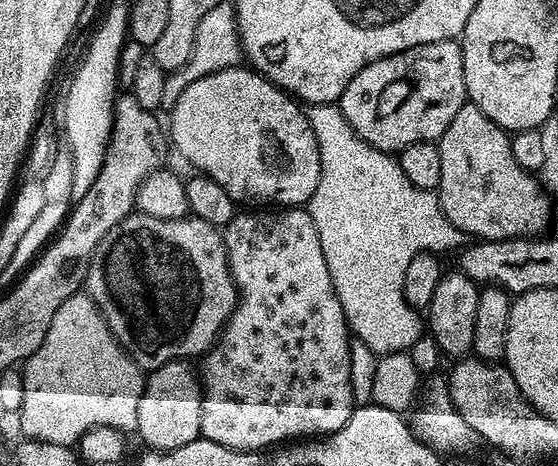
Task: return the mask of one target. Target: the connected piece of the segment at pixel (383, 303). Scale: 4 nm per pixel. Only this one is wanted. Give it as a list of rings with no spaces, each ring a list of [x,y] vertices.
[[[338,103],[310,105],[306,109],[306,114],[309,118],[309,126],[313,126],[313,138],[317,138],[317,150],[321,162],[321,174],[317,182],[317,190],[313,190],[309,201],[309,211],[313,218],[313,226],[317,226],[317,238],[321,238],[321,251],[325,254],[325,266],[329,266],[329,278],[333,282],[333,290],[341,302],[341,310],[345,310],[347,326],[351,329],[352,337],[358,343],[360,340],[369,351],[375,352],[376,357],[388,356],[394,352],[407,352],[413,346],[413,342],[417,342],[420,336],[424,335],[425,324],[420,313],[411,308],[409,302],[405,302],[405,290],[403,289],[405,286],[405,270],[409,267],[409,262],[413,262],[413,258],[417,258],[417,254],[422,252],[444,254],[443,252],[453,251],[455,247],[458,249],[464,243],[462,240],[465,240],[465,233],[457,226],[453,226],[453,222],[449,222],[449,218],[435,192],[421,190],[421,186],[413,186],[413,182],[409,182],[409,178],[405,178],[405,170],[401,170],[398,159],[392,153],[382,152],[381,149],[369,146],[369,142],[362,140],[351,129],[349,122],[345,122],[343,111],[339,109]]]

